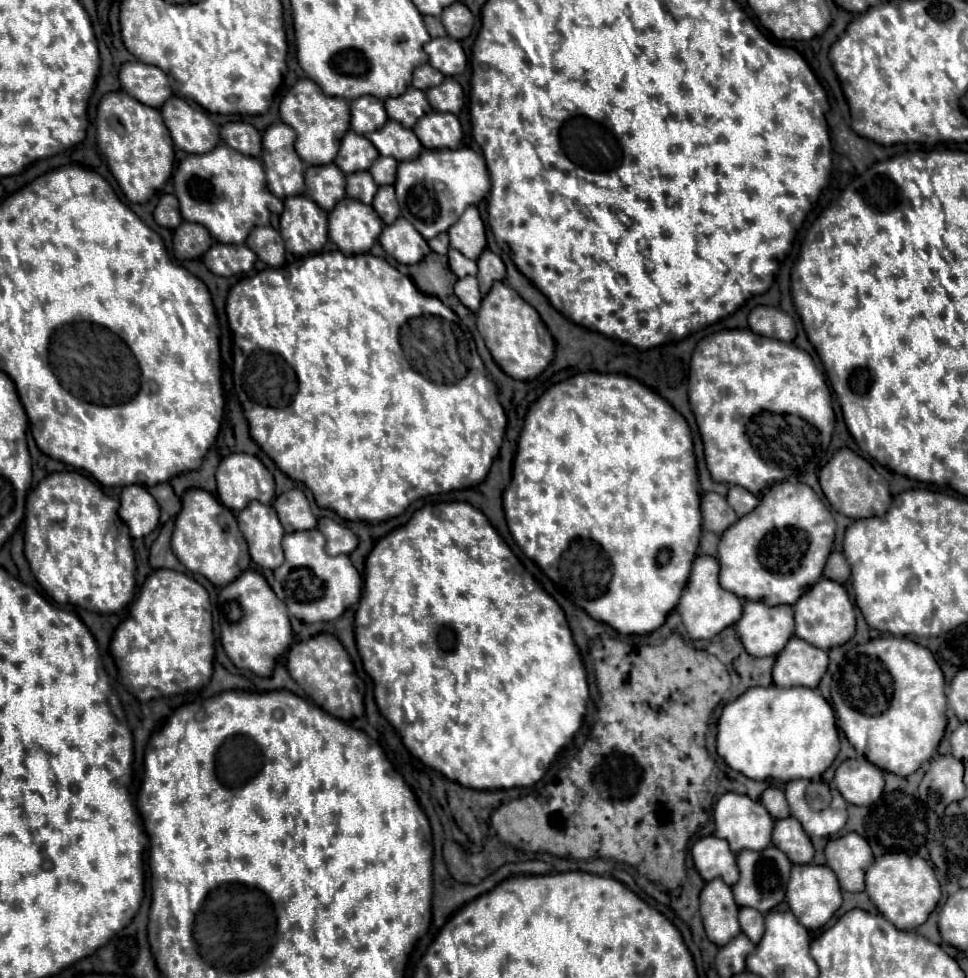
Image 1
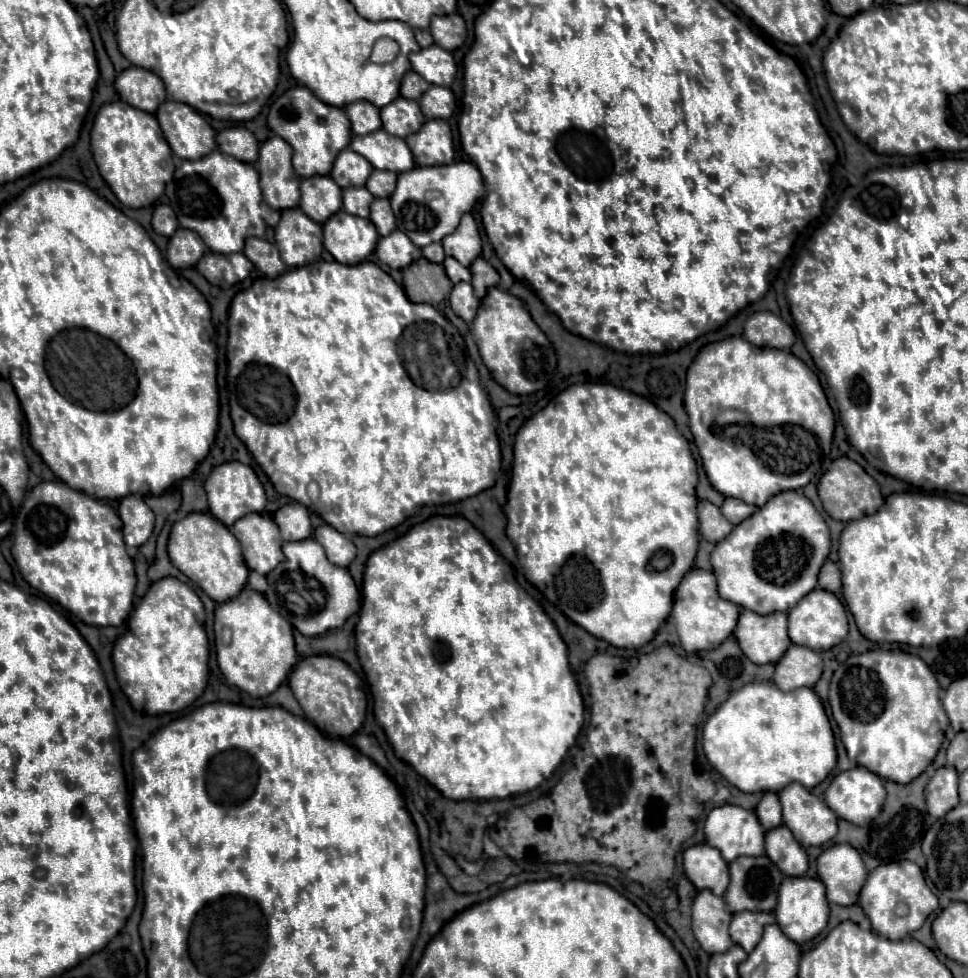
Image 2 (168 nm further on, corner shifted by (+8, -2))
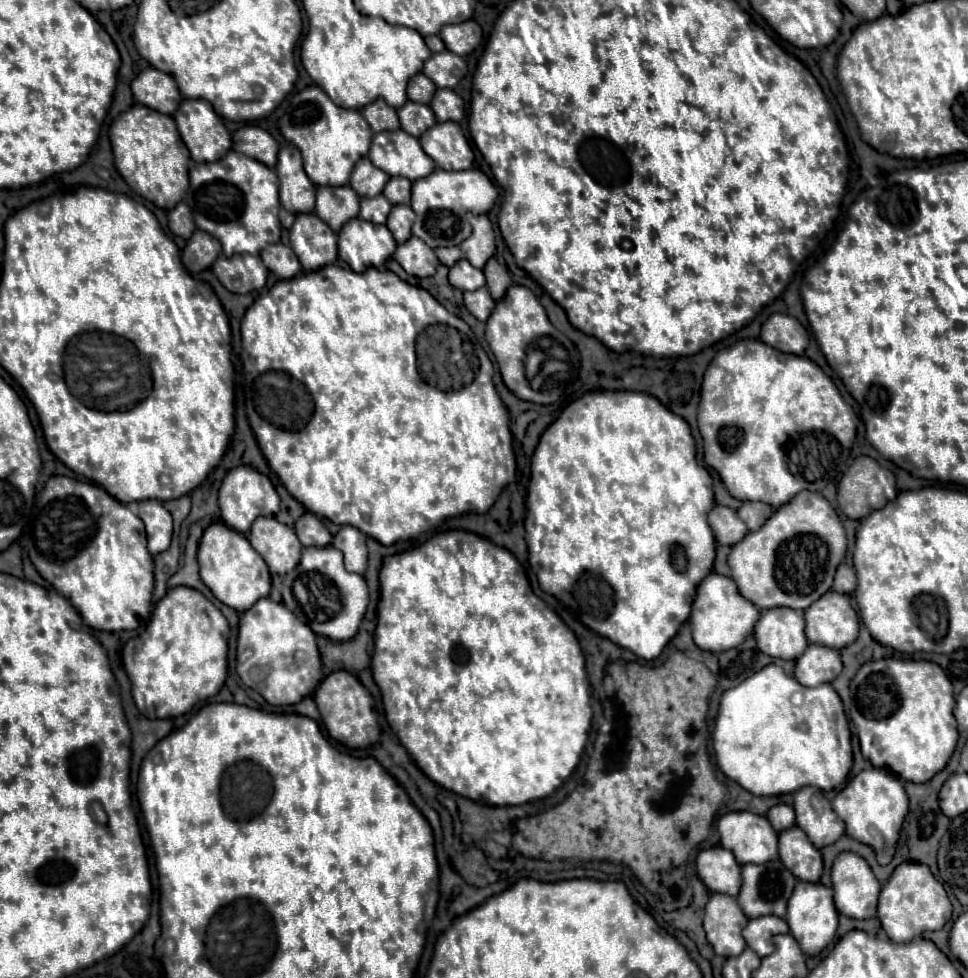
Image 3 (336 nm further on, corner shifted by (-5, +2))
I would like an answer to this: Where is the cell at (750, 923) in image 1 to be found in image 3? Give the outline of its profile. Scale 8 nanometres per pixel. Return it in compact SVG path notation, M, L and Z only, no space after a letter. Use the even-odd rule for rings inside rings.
M762 916L762 918L754 918L748 922L748 926L744 928L744 940L746 944L760 956L768 956L774 950L774 936L778 934L786 934L788 926L786 920L778 918L778 916Z

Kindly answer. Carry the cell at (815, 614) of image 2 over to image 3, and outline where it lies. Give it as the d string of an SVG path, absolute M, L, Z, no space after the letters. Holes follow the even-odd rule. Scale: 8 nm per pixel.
M826 592L814 606L806 608L806 636L814 644L842 650L858 636L858 614L846 594Z

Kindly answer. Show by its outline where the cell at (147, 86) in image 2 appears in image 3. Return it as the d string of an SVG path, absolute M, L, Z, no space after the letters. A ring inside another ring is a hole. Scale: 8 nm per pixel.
M146 68L134 78L132 94L138 104L158 110L162 114L174 114L174 110L182 102L174 78L154 68Z

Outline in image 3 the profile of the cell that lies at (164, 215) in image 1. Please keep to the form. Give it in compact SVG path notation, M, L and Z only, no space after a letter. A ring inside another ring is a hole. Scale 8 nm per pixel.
M180 202L174 210L168 212L168 226L180 238L188 240L192 236L196 226L194 226L194 218L190 214L190 208L184 202Z

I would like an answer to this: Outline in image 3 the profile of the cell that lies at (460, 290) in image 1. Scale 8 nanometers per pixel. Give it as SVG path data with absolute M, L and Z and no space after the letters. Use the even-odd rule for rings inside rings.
M486 288L474 290L474 292L464 292L464 304L472 316L476 316L480 322L486 322L488 316L494 310L494 300Z

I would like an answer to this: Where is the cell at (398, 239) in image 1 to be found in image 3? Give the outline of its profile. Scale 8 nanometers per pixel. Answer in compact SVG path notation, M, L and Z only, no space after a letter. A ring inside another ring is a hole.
M412 236L404 244L398 244L394 252L394 260L406 270L406 274L416 278L434 276L438 268L438 258L430 246L426 246L420 238Z

